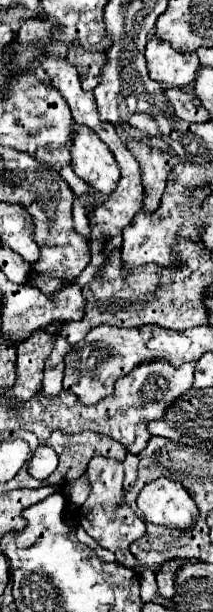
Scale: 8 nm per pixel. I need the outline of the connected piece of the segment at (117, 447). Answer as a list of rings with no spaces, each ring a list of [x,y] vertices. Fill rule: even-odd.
[[[54,431],[48,439],[48,445],[60,457],[60,465],[56,469],[56,485],[68,485],[72,479],[78,479],[84,473],[88,461],[94,457],[94,453],[102,453],[118,461],[124,461],[128,453],[122,443],[94,431],[82,431],[74,435]]]

